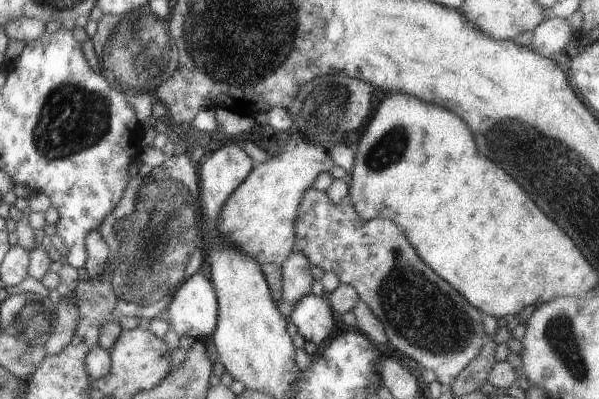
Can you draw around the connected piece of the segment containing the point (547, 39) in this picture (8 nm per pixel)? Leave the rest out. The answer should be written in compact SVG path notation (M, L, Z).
M553 17L544 20L531 33L533 40L530 48L535 49L535 53L550 57L559 53L564 47L577 37L577 32L571 19Z

